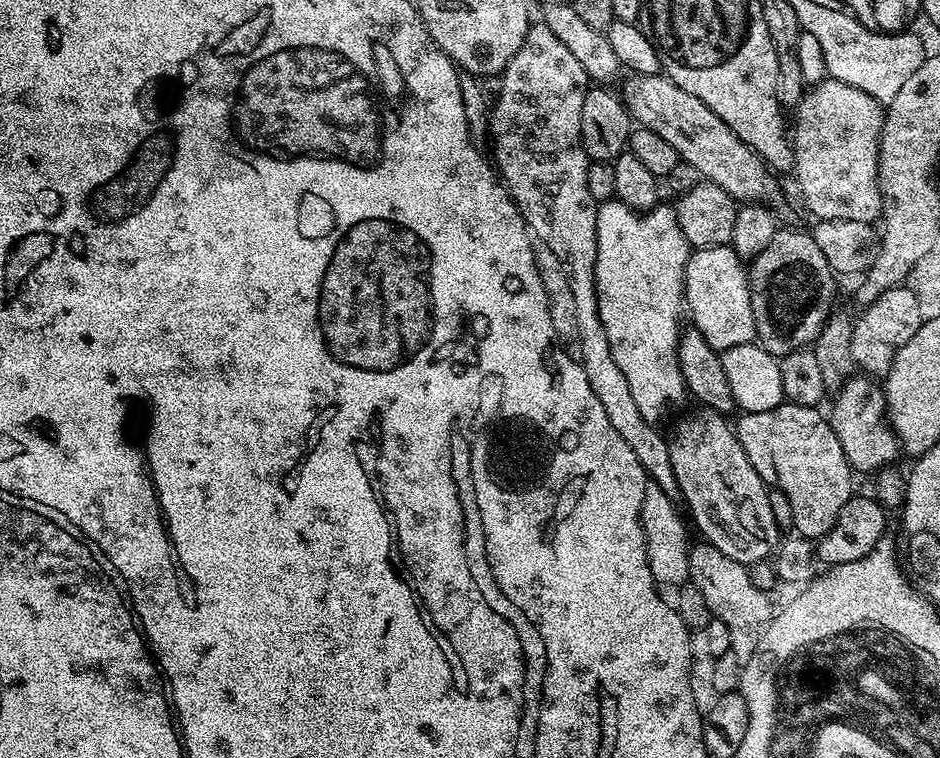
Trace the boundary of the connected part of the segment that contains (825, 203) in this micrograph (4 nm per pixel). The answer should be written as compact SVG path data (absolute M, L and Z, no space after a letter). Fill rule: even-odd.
M825 78L805 91L794 113L796 129L790 132L794 177L815 219L879 221L883 206L879 188L880 135L885 113L882 104L856 86Z

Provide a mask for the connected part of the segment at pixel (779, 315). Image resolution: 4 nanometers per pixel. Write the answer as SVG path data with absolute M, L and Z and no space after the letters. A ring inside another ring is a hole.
M781 227L774 234L774 238L770 238L770 243L767 244L766 250L762 250L762 254L758 254L750 261L750 267L747 269L749 289L752 291L753 302L753 314L754 322L756 323L756 340L761 348L765 348L766 351L777 358L783 358L789 356L791 352L797 352L799 348L808 348L816 343L820 331L823 330L825 322L828 317L834 311L834 305L832 303L836 300L836 281L837 277L834 275L831 266L827 264L827 260L822 250L818 248L818 243L815 242L815 238L811 231L806 230L803 232L800 228L784 228Z

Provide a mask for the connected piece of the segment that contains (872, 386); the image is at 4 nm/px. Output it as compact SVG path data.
M853 374L840 392L835 393L834 400L836 405L830 411L832 429L834 434L838 434L838 442L842 442L842 450L853 469L857 473L876 474L883 468L895 465L895 460L902 456L902 449L896 431L888 423L883 387L867 374Z

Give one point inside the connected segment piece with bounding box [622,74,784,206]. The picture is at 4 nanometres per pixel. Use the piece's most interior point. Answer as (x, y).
(702, 140)

